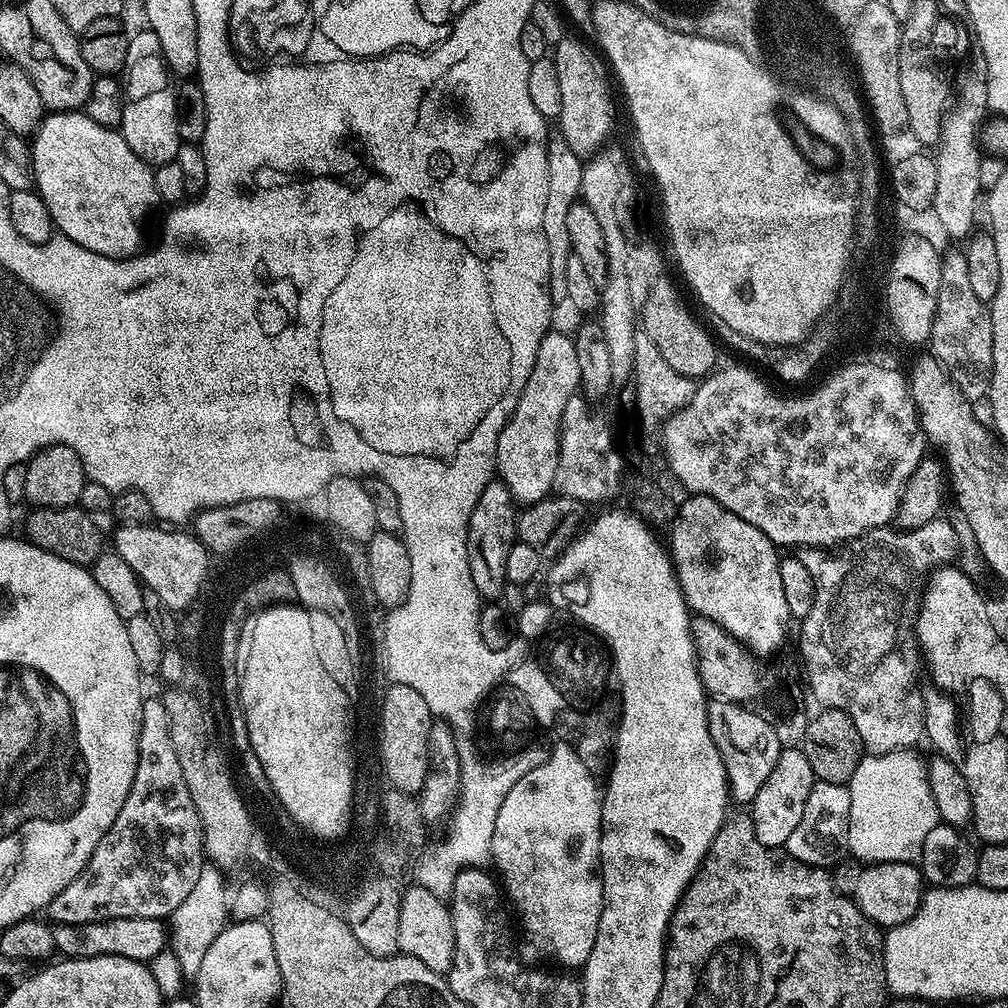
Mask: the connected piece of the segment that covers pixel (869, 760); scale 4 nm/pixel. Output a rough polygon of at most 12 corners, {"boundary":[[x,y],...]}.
{"boundary":[[912,750],[865,755],[847,783],[847,851],[919,861],[938,823]]}

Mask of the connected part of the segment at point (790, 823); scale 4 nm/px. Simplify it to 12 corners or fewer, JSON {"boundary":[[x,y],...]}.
{"boundary":[[781,747],[750,805],[754,834],[779,849],[816,781],[799,747]]}

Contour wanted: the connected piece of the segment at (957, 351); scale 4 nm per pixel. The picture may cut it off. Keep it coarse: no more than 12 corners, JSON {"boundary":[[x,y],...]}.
{"boundary":[[961,249],[941,259],[928,346],[965,397],[992,385],[993,316]]}

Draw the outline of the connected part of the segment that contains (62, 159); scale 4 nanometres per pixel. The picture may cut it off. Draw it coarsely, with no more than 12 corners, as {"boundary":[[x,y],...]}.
{"boundary":[[80,110],[36,130],[34,188],[59,235],[141,251],[153,169]]}

